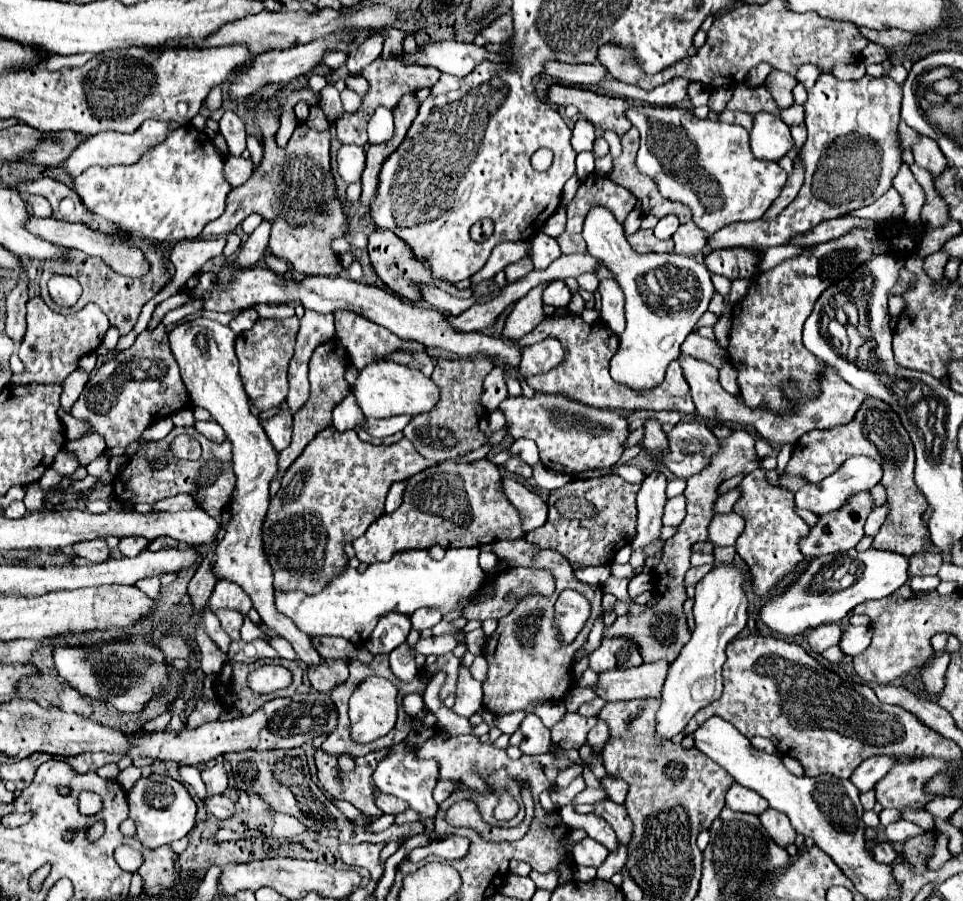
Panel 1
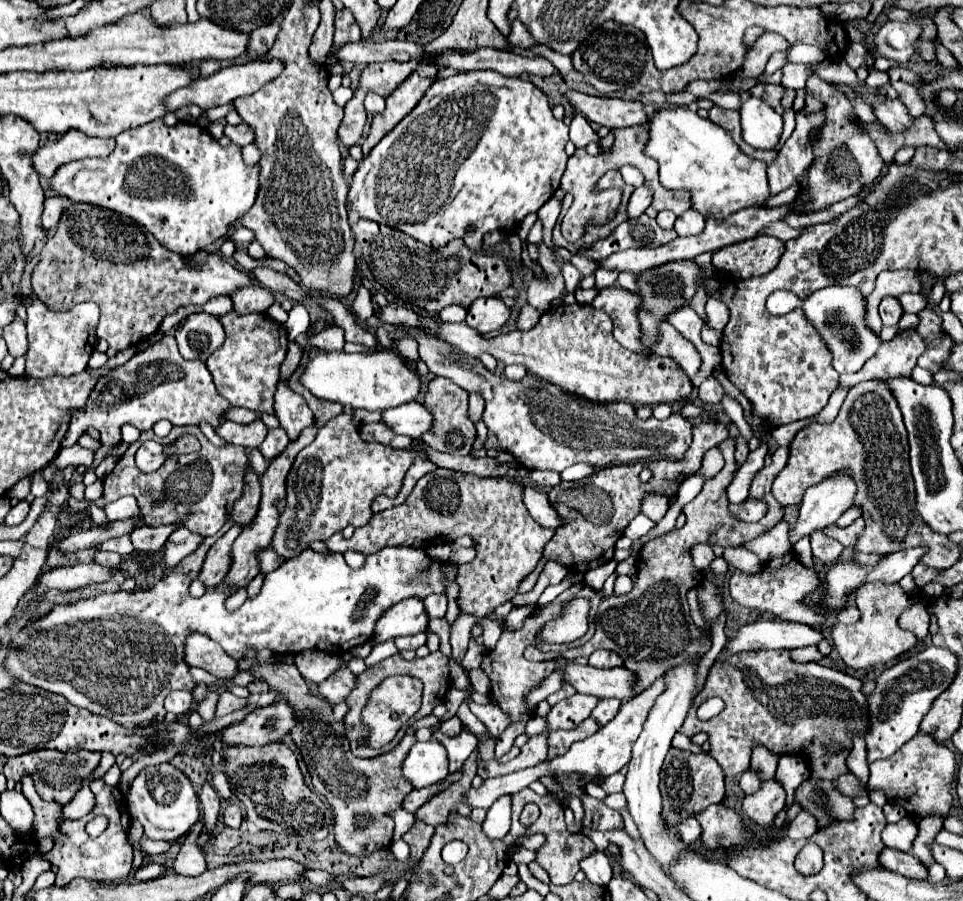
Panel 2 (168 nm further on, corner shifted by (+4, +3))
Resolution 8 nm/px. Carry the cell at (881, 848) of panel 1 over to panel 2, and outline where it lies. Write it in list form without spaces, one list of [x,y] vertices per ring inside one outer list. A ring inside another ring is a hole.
[[[887,848],[881,852],[879,860],[887,870],[891,870],[895,874],[901,874],[901,876],[907,876],[913,880],[927,880],[927,868],[911,854]]]

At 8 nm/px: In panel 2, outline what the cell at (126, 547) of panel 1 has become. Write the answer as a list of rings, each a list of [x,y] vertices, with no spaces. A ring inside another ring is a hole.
[[[167,524],[167,526],[149,527],[143,526],[136,528],[131,532],[131,542],[135,550],[147,552],[147,554],[157,554],[163,550],[167,538],[179,528],[179,524]]]

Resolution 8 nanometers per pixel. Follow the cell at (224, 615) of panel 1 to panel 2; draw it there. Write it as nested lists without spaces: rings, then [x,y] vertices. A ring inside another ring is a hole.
[[[385,546],[375,554],[365,556],[365,564],[353,570],[343,560],[343,554],[319,554],[315,550],[303,550],[299,556],[285,560],[277,570],[265,576],[265,582],[255,598],[247,598],[237,610],[227,610],[225,600],[229,592],[223,588],[207,590],[201,598],[189,594],[191,578],[187,574],[167,574],[155,586],[143,592],[111,592],[97,594],[73,604],[57,604],[49,614],[27,622],[23,636],[13,640],[19,656],[15,660],[5,658],[3,668],[13,676],[13,682],[33,684],[37,688],[63,694],[73,706],[85,708],[93,714],[107,716],[125,728],[137,728],[145,724],[161,724],[165,718],[163,700],[173,690],[195,690],[189,666],[185,662],[185,638],[193,632],[209,636],[213,642],[233,658],[239,660],[247,650],[269,648],[273,654],[299,654],[303,650],[323,650],[333,654],[345,654],[349,648],[365,644],[375,632],[377,620],[403,598],[445,592],[443,578],[455,578],[457,566],[435,562],[425,550],[407,546]],[[367,588],[375,588],[377,596],[365,610],[363,620],[353,620],[355,606]]]

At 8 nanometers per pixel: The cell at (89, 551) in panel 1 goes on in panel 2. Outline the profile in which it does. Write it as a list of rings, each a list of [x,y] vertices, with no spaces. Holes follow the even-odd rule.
[[[97,552],[97,554],[95,554],[95,560],[97,560],[101,566],[115,568],[117,572],[121,570],[119,566],[121,566],[121,562],[123,562],[123,558],[121,558],[119,554],[115,554],[115,552]]]

